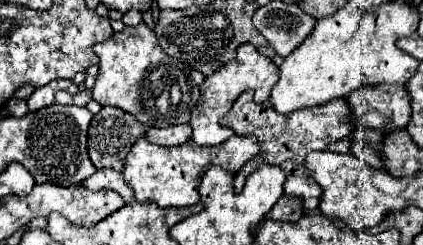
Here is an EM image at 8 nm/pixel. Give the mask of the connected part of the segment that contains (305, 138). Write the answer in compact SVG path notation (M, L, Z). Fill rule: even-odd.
M245 91L243 95L239 95L239 99L229 109L229 113L221 119L221 123L225 127L233 129L241 137L247 137L247 135L257 137L257 141L261 145L259 163L281 167L287 175L285 195L287 197L299 197L303 201L303 211L311 213L319 205L321 187L307 175L307 171L303 167L305 155L309 151L323 151L331 143L335 143L343 137L349 137L351 127L347 125L347 115L349 115L349 107L347 107L345 99L333 99L333 101L323 103L323 105L305 107L305 109L299 109L295 113L285 113L283 115L283 113L273 111L265 103L255 105L251 91Z

